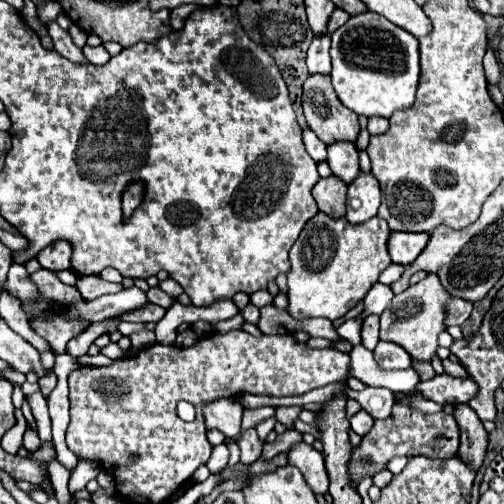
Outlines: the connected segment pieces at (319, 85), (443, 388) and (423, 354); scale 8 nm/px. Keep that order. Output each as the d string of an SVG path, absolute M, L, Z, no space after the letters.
M316 74L316 76L310 76L310 78L304 82L302 108L304 108L304 116L306 116L308 126L312 128L312 132L314 132L326 146L330 146L330 144L334 144L334 142L356 142L356 136L358 136L358 132L360 132L358 116L352 114L352 110L348 110L348 108L336 98L336 92L334 92L334 88L332 88L330 76Z
M436 374L432 380L420 382L414 392L400 394L396 392L396 400L412 394L422 394L428 400L434 400L438 404L466 404L472 396L476 396L478 386L470 378L454 378L450 374Z
M428 274L422 282L408 286L402 294L392 298L392 306L380 316L380 340L388 340L400 344L414 360L432 360L438 348L438 334L444 328L444 304L452 296L444 292L436 274Z

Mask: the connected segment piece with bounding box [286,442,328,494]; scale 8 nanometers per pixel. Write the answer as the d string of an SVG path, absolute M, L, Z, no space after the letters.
M298 442L286 454L288 454L288 464L296 466L302 472L306 484L314 490L314 494L328 492L328 474L326 474L324 458L318 450L314 450L306 442Z

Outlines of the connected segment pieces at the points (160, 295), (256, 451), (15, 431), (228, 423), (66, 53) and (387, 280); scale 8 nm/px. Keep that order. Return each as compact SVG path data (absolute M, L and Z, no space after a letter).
M153 287L148 290L147 297L151 303L161 306L165 310L168 310L174 302L174 299L166 294L161 289Z
M250 428L250 430L246 430L246 432L242 434L238 446L240 446L240 450L242 450L242 454L240 454L240 462L242 462L242 464L252 464L252 462L256 462L256 460L260 458L262 440L258 438L258 434L256 434L254 428Z
M15 409L16 426L12 427L10 432L4 434L2 438L2 448L8 452L8 454L18 454L20 446L22 446L22 438L24 438L24 432L26 432L26 420L21 409Z
M222 398L206 404L204 406L206 428L218 428L228 438L236 436L236 432L240 430L238 411L243 411L243 407L236 398Z
M52 22L52 24L48 26L48 34L50 34L50 38L52 38L52 42L54 42L54 48L56 48L56 52L58 52L60 56L64 56L64 58L68 58L70 62L76 62L76 64L86 64L86 62L88 62L86 56L84 56L84 52L82 52L82 48L78 48L78 46L72 42L70 34L68 34L66 30L62 30L56 22Z
M390 264L390 266L380 274L380 282L390 286L392 282L396 282L396 280L402 276L402 272L404 272L402 266L398 266L398 264Z

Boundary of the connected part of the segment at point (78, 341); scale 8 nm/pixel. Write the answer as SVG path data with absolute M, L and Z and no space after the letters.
M96 322L92 326L88 326L82 334L74 336L70 342L68 342L68 354L70 356L84 356L88 354L88 348L92 346L92 342L100 336L100 334L108 334L108 332L114 332L118 326L118 322Z

